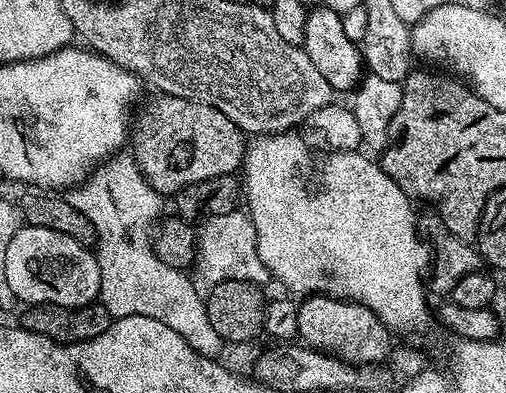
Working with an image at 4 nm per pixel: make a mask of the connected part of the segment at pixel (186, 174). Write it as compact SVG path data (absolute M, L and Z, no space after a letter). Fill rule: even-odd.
M162 93L154 96L143 112L138 112L139 128L134 128L133 154L141 173L164 197L174 196L181 189L209 177L236 174L243 165L245 135L221 109L185 97Z

